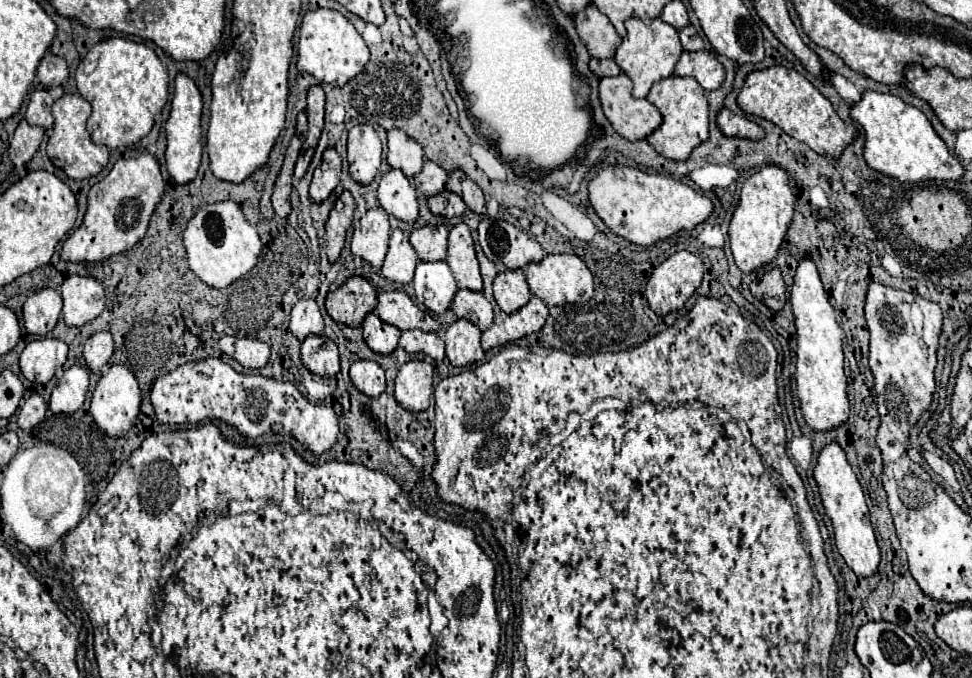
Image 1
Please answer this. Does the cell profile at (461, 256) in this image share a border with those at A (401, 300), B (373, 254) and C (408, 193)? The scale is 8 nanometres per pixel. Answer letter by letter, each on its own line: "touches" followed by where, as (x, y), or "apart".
A: apart
B: apart
C: apart

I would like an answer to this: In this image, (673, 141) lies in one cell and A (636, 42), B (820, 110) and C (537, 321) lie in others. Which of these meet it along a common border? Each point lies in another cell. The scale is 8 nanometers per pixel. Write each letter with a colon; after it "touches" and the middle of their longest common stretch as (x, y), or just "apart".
A: touches (657, 82)
B: apart
C: apart

